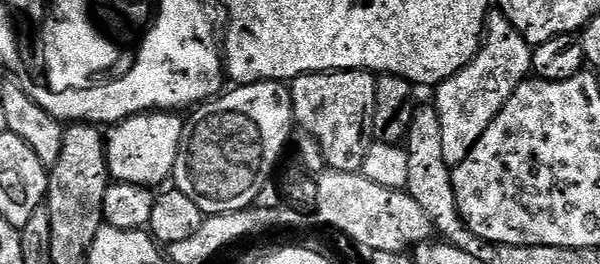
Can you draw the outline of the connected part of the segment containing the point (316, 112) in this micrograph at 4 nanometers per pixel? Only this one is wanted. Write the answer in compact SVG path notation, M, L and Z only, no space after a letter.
M368 69L308 73L291 82L293 120L316 141L326 166L335 172L360 173L367 159L375 119L377 77Z

